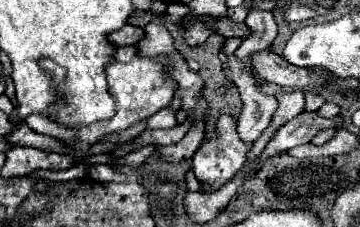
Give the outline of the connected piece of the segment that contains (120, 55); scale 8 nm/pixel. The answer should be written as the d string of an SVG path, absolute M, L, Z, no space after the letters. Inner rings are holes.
M119 46L117 50L115 50L115 60L117 62L129 62L131 58L135 58L137 56L137 48L135 46Z

